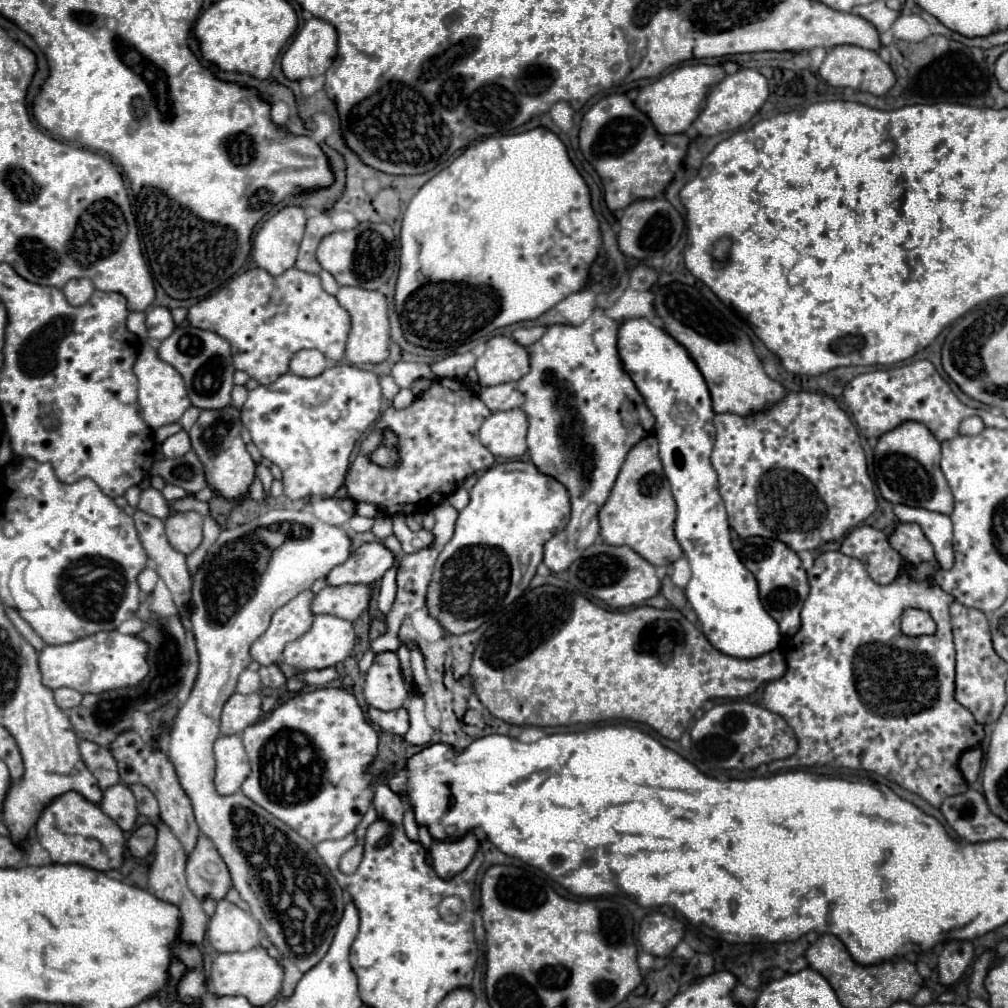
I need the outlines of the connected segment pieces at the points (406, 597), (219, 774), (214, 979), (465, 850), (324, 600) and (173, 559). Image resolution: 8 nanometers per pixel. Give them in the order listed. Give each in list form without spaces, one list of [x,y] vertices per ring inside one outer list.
[[[420,549],[412,555],[402,555],[400,559],[400,565],[398,565],[398,573],[396,573],[396,585],[398,585],[398,593],[396,593],[396,599],[394,599],[394,605],[390,609],[390,613],[384,617],[386,625],[388,625],[388,631],[384,635],[380,635],[378,639],[372,641],[372,651],[374,653],[384,653],[384,651],[396,651],[400,647],[400,641],[398,641],[398,629],[400,629],[400,623],[402,619],[406,617],[406,613],[412,613],[420,607],[426,605],[426,589],[430,585],[430,579],[432,579],[432,571],[434,571],[434,563],[436,563],[436,557],[438,557],[438,549]]]
[[[238,735],[218,737],[214,743],[216,777],[214,785],[220,795],[232,795],[240,791],[240,785],[250,775],[250,763]]]
[[[254,947],[246,953],[220,953],[212,963],[210,973],[210,989],[216,995],[244,995],[256,1007],[264,1007],[270,1003],[282,989],[284,969],[280,963],[268,955],[264,947]]]
[[[472,831],[464,839],[454,841],[454,843],[434,841],[432,843],[432,861],[434,861],[432,867],[440,879],[452,879],[468,867],[476,851],[478,851],[478,839]]]
[[[326,585],[312,603],[312,611],[330,613],[342,617],[346,621],[356,621],[370,603],[370,587],[368,585]]]
[[[138,509],[134,513],[134,523],[136,523],[136,531],[138,531],[144,551],[156,563],[156,571],[166,581],[168,589],[172,591],[174,603],[178,603],[182,613],[188,615],[184,605],[190,599],[192,579],[190,579],[190,571],[186,567],[186,555],[182,555],[170,547],[162,519],[158,519],[154,515],[146,515],[144,511]]]

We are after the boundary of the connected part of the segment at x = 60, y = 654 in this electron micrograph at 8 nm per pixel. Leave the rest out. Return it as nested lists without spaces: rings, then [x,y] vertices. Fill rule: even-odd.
[[[116,629],[96,633],[66,645],[48,645],[40,651],[42,681],[50,689],[70,687],[82,695],[114,691],[122,687],[138,687],[138,683],[142,683],[142,679],[146,679],[150,673],[146,651],[148,643],[144,639],[138,639],[138,635],[124,635]]]

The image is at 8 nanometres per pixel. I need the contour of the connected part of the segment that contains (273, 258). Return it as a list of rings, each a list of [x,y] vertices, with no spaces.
[[[284,207],[268,219],[252,241],[252,259],[270,275],[282,275],[296,263],[304,235],[306,215],[302,207]]]

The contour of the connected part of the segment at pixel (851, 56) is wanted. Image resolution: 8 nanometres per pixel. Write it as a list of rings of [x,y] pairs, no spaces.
[[[838,45],[828,49],[826,59],[820,65],[820,77],[834,87],[850,87],[858,91],[868,91],[872,95],[884,95],[896,83],[896,77],[890,65],[884,63],[876,51],[862,49],[856,45]]]

